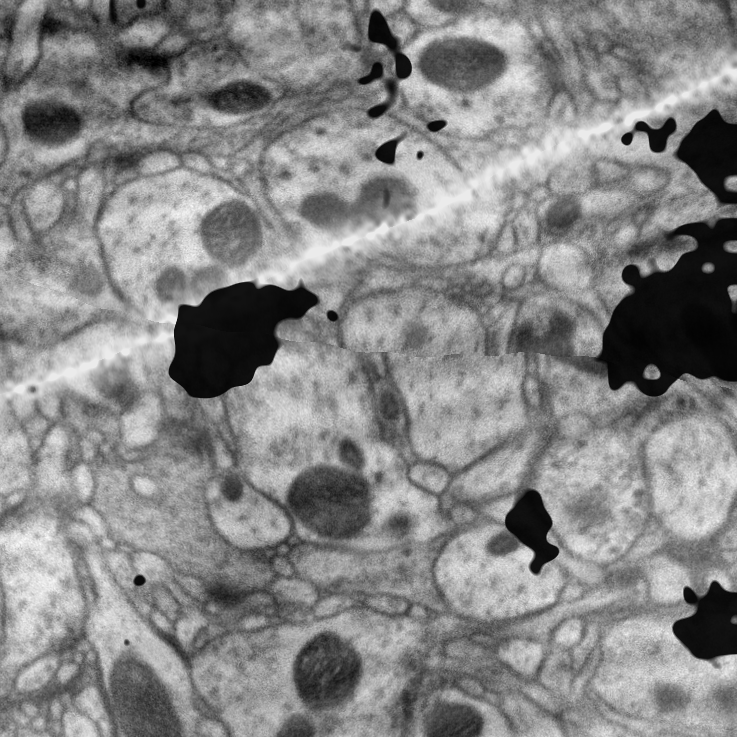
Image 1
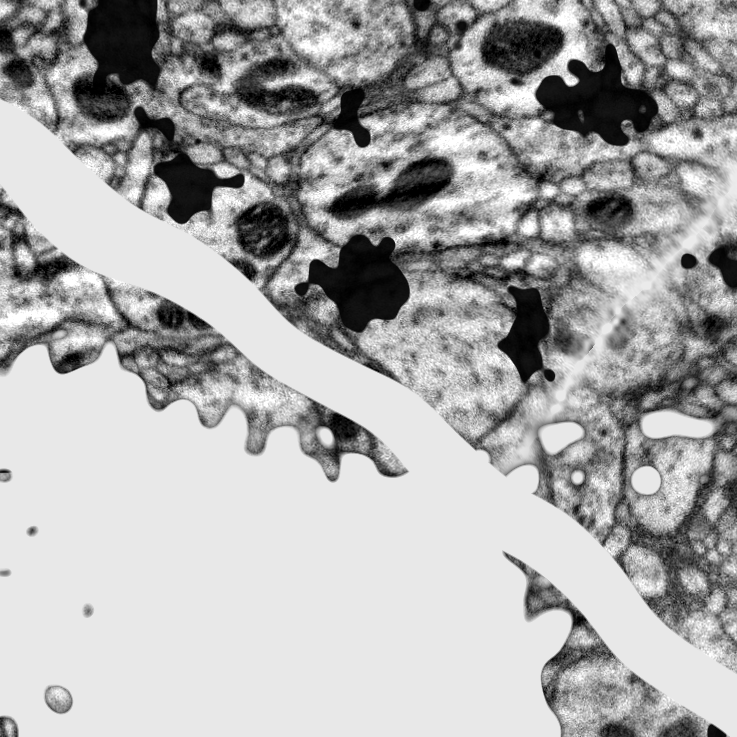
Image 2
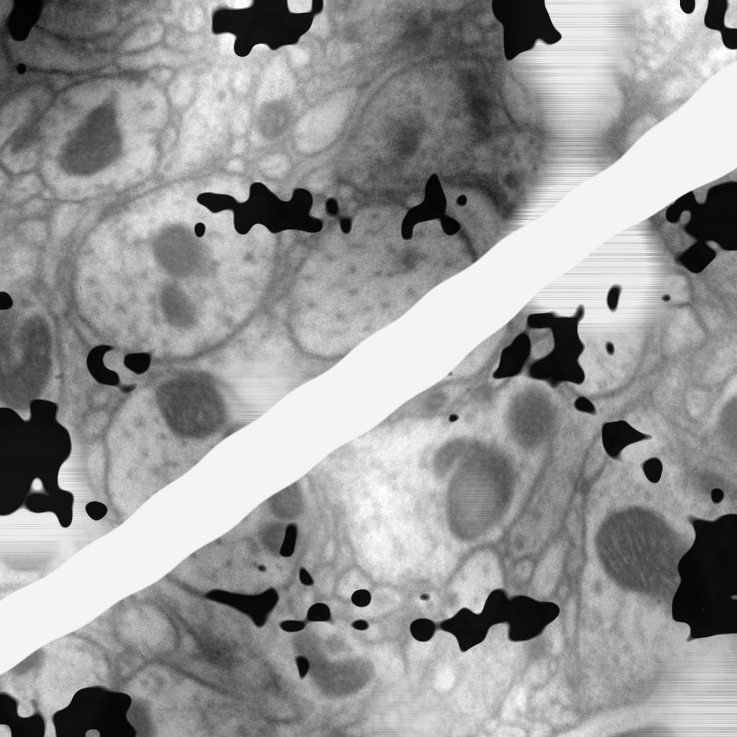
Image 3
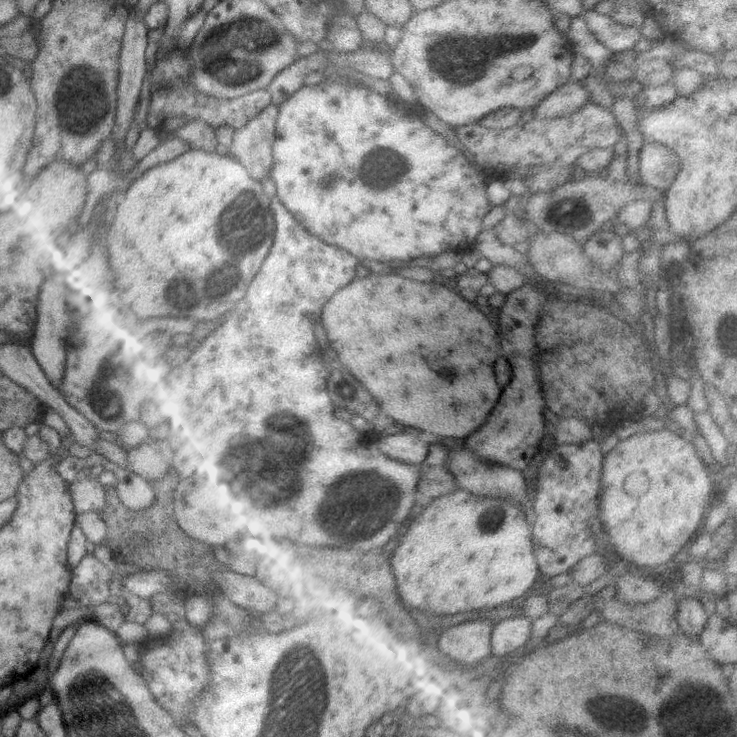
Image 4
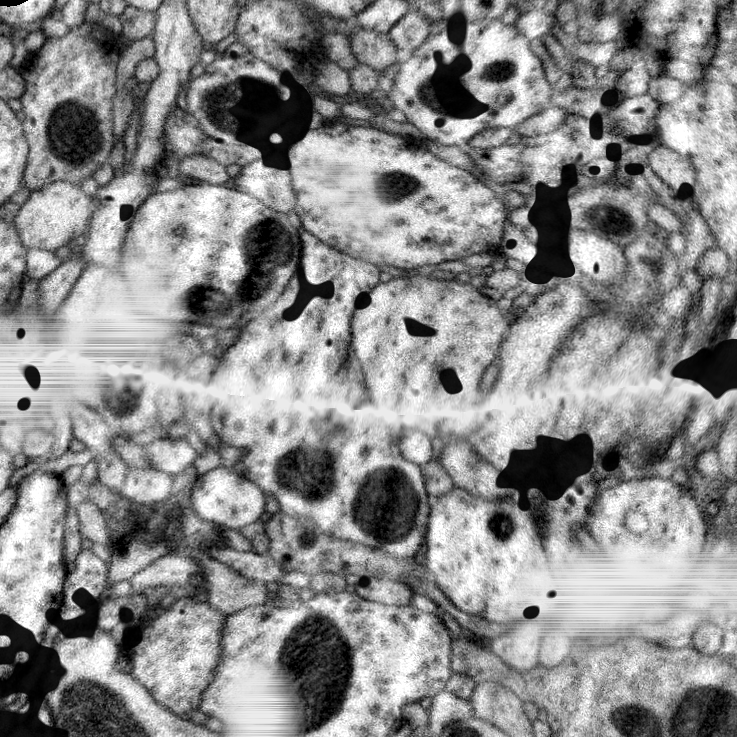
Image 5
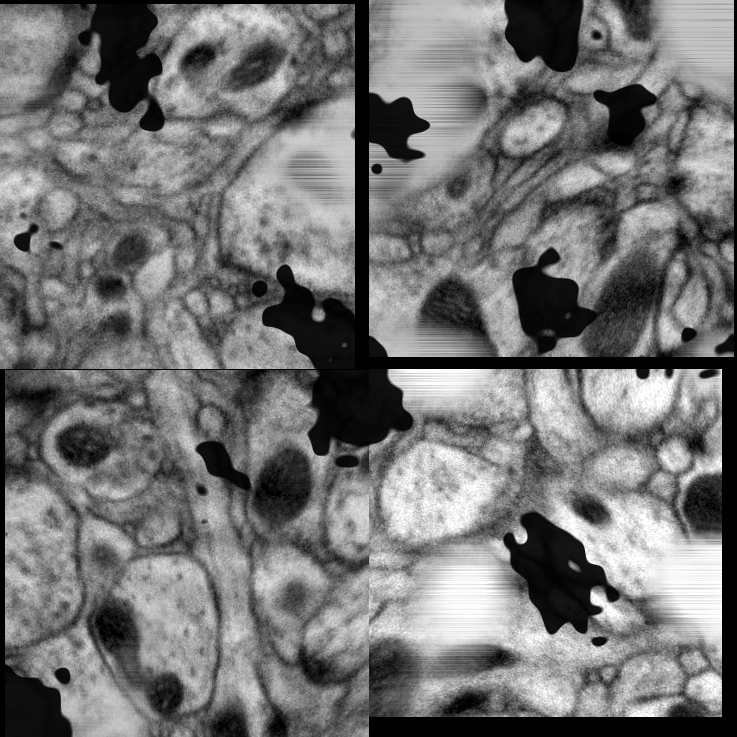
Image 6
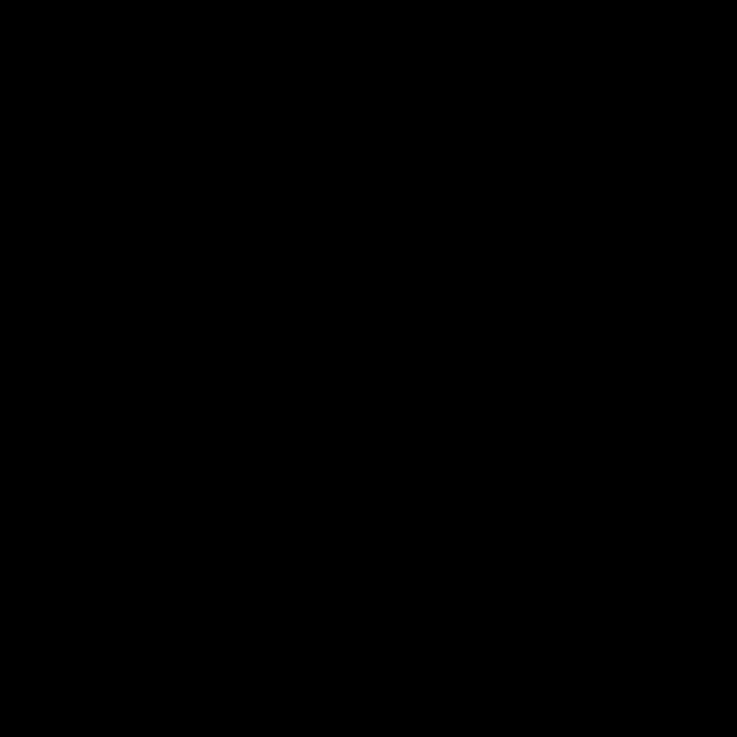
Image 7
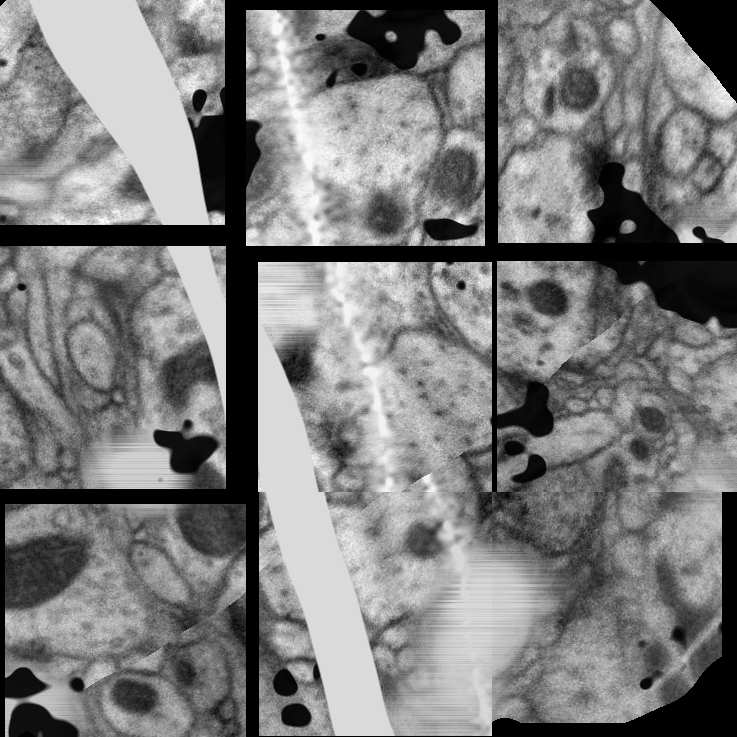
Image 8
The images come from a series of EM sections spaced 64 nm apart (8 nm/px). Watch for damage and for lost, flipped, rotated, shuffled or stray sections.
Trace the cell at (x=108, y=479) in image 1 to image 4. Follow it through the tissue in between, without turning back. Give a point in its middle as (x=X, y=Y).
(x=155, y=539)

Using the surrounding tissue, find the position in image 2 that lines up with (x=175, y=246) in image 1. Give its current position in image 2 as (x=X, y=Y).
(x=211, y=235)

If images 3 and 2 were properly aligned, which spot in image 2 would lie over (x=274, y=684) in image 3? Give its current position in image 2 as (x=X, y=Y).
(x=41, y=332)

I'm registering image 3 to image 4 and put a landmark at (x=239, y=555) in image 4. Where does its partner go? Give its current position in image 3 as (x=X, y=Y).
(x=517, y=573)

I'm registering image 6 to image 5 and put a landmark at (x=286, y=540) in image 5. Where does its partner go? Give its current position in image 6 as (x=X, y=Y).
(x=475, y=185)

